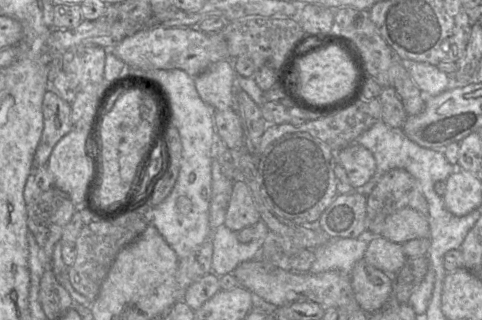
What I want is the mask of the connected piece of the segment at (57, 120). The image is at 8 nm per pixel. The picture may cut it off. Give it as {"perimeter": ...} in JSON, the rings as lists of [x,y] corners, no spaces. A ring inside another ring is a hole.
{"perimeter":[[[48,89],[44,94],[42,113],[43,130],[32,167],[47,165],[55,145],[73,129],[71,104],[63,100],[52,89]]]}

